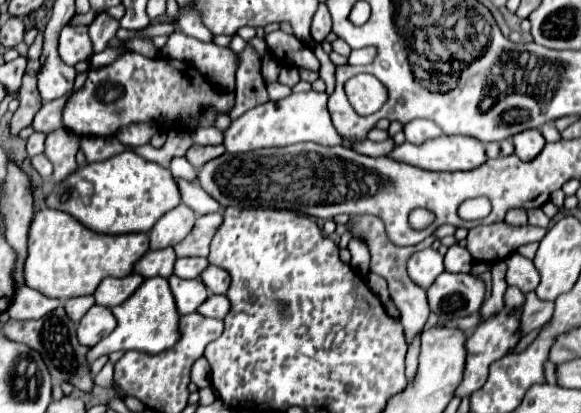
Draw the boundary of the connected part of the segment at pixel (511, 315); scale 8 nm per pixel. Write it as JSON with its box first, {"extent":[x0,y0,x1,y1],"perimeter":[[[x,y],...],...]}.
{"extent":[456,286,526,396],"perimeter":[[[508,286],[504,292],[504,308],[486,318],[468,338],[466,342],[466,350],[468,350],[468,358],[466,358],[466,370],[464,370],[464,380],[456,390],[456,396],[470,396],[472,392],[476,392],[478,388],[482,388],[482,384],[488,378],[488,368],[492,362],[504,358],[518,342],[520,342],[520,312],[524,306],[526,296],[516,288],[516,286]]]}

